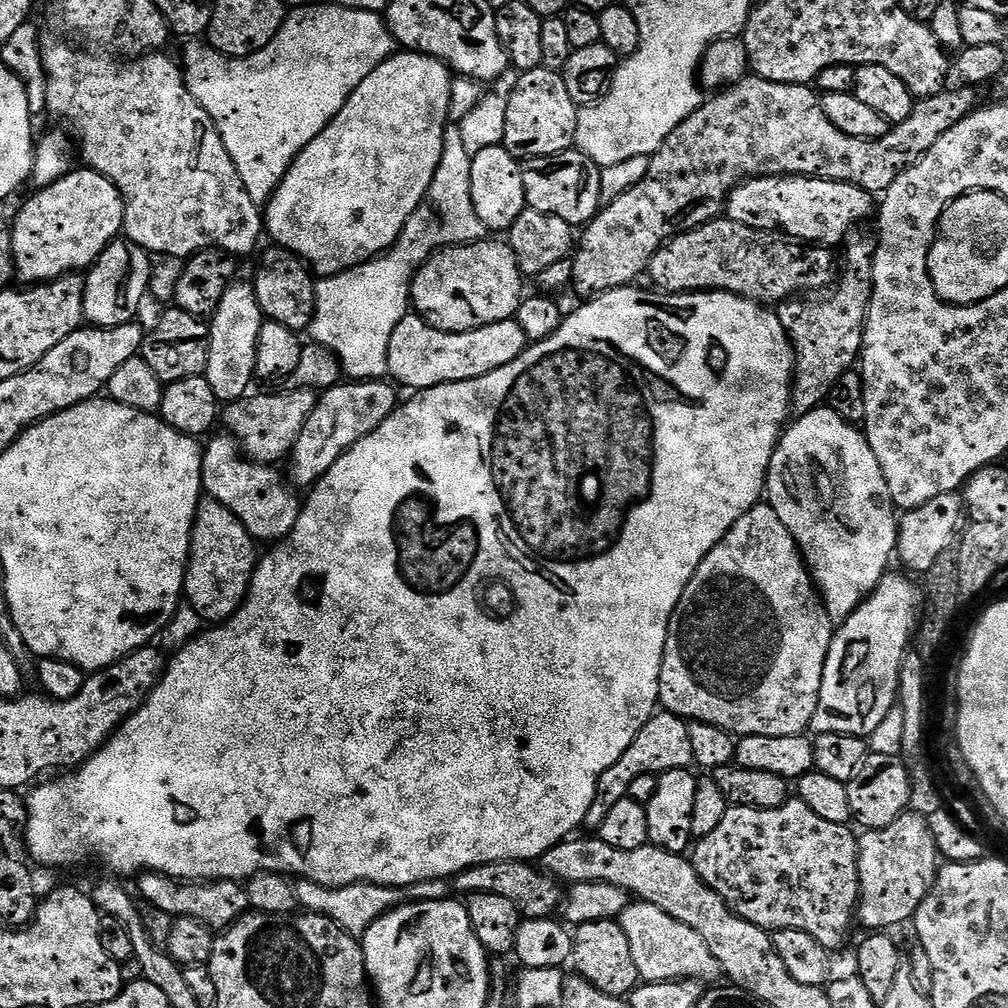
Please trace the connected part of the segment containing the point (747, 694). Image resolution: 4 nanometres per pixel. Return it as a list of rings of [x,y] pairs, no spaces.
[[[758,503],[749,512],[742,514],[742,518],[738,518],[738,522],[734,522],[732,529],[718,541],[714,550],[710,550],[710,554],[706,554],[706,558],[698,566],[694,578],[690,578],[690,582],[670,618],[660,671],[659,707],[663,711],[672,712],[675,716],[680,716],[689,722],[701,720],[710,726],[718,726],[722,730],[731,732],[736,738],[741,736],[799,736],[807,733],[816,708],[820,704],[822,674],[833,635],[834,621],[828,617],[824,601],[816,591],[812,573],[808,571],[808,565],[804,563],[804,555],[794,542],[794,534],[790,534],[790,530],[786,530],[782,518],[778,518],[778,514],[774,514],[771,504]]]

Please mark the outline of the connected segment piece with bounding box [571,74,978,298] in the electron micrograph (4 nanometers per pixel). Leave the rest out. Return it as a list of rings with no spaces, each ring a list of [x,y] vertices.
[[[749,74],[738,83],[709,95],[712,97],[709,100],[707,97],[694,114],[687,116],[652,155],[646,178],[642,178],[638,186],[626,190],[622,198],[614,198],[614,202],[603,205],[602,211],[583,229],[584,236],[582,232],[571,257],[574,262],[571,287],[584,296],[580,298],[591,298],[615,288],[635,285],[639,281],[636,279],[647,273],[648,263],[663,244],[717,219],[725,211],[730,193],[755,176],[815,176],[817,180],[837,180],[882,194],[907,168],[918,163],[946,130],[958,126],[962,118],[973,112],[978,104],[976,92],[975,87],[960,86],[957,92],[945,90],[936,96],[917,99],[906,122],[889,127],[882,138],[867,140],[842,134],[842,130],[826,118],[821,97],[809,85],[770,82]]]

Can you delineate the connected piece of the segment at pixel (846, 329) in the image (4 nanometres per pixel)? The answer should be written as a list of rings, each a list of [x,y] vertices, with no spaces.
[[[852,238],[844,250],[844,277],[841,280],[839,277],[831,290],[807,298],[789,298],[775,309],[796,354],[791,411],[797,417],[821,407],[830,390],[834,390],[834,382],[838,382],[844,372],[851,372],[857,367],[864,351],[864,323],[868,321],[874,286],[876,240]]]

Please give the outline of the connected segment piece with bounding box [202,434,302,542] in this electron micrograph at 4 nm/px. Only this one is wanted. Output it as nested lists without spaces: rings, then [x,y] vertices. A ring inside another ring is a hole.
[[[213,435],[207,441],[209,444],[203,445],[202,482],[204,492],[211,499],[222,502],[222,506],[226,506],[226,510],[230,510],[230,514],[234,514],[238,518],[238,522],[242,522],[242,526],[246,526],[246,530],[251,534],[253,540],[279,542],[286,539],[294,530],[300,517],[301,497],[300,499],[296,497],[292,493],[293,485],[287,479],[284,481],[280,477],[281,469],[279,467],[254,463],[240,449],[240,444],[235,436],[223,435]]]

